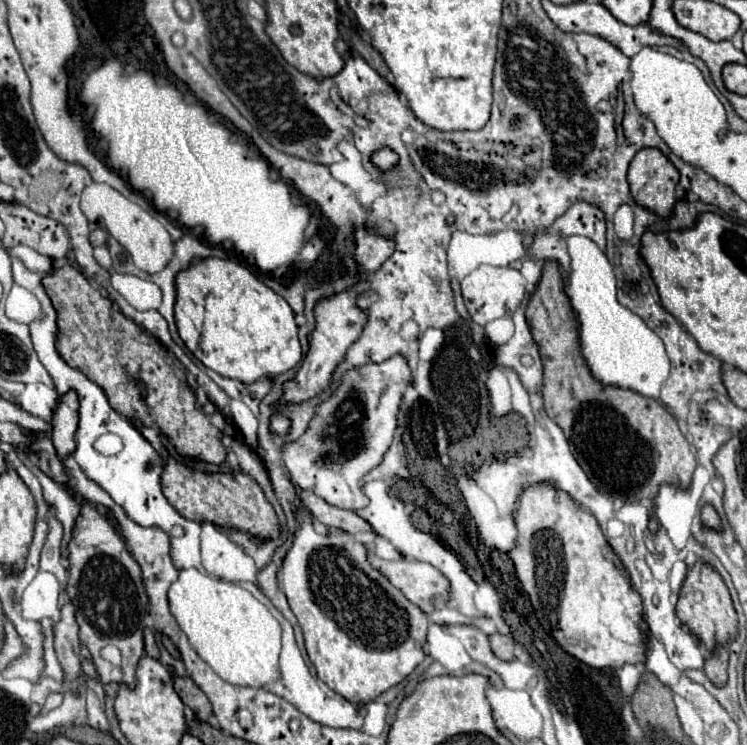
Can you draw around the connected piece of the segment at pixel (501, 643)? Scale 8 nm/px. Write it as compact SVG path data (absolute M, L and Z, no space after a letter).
M496 632L490 636L490 644L492 644L492 652L500 660L512 660L514 658L514 638L512 636L504 636L504 634Z

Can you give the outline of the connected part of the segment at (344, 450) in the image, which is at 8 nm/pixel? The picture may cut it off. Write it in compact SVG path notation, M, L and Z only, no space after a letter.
M402 354L382 364L366 364L360 372L348 372L338 390L316 408L308 432L284 446L284 462L292 480L332 506L344 510L366 508L368 498L362 492L362 478L380 464L384 452L390 448L396 412L410 378L412 372Z

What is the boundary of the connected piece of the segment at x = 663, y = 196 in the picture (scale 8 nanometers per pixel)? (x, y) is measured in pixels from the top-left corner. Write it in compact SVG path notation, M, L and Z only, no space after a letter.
M642 148L630 162L628 182L632 198L660 216L668 216L672 210L678 180L676 166L658 148Z

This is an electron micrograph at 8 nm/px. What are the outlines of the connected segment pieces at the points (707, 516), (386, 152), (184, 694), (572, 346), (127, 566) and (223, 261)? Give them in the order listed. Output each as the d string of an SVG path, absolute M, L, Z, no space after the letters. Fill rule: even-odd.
M704 506L702 508L702 522L710 528L720 528L720 518L716 514L716 510L712 506Z
M384 146L384 148L376 150L376 152L372 152L370 162L372 162L380 172L388 172L388 170L392 170L392 168L398 166L398 154L396 154L392 148Z
M174 676L174 690L178 692L178 696L182 698L182 702L200 718L200 720L208 720L212 706L206 698L206 694L194 684L194 680L190 678L180 678Z
M546 260L542 268L540 282L530 296L526 308L526 320L530 324L532 336L540 348L544 364L544 408L548 416L562 428L570 442L570 450L578 464L590 476L590 480L600 488L620 498L652 498L662 482L672 482L688 486L692 472L696 468L696 458L690 452L688 440L682 436L676 418L654 398L646 398L632 390L622 390L616 386L600 384L588 370L588 364L580 352L580 334L574 308L564 290L564 278L556 260Z
M82 502L76 518L72 540L68 544L68 586L66 594L76 606L76 622L80 626L80 640L88 646L96 672L102 684L126 682L134 686L134 670L144 654L142 630L148 612L148 596L144 592L140 566L132 560L124 540L118 536L110 520L92 504ZM106 644L116 646L122 652L122 666L114 666L100 656L100 648Z
M200 258L176 276L174 320L186 348L206 368L218 372L220 376L240 380L244 384L256 382L268 374L282 374L294 368L302 358L298 326L294 322L294 312L288 302L264 282L260 282L248 268L228 258Z

